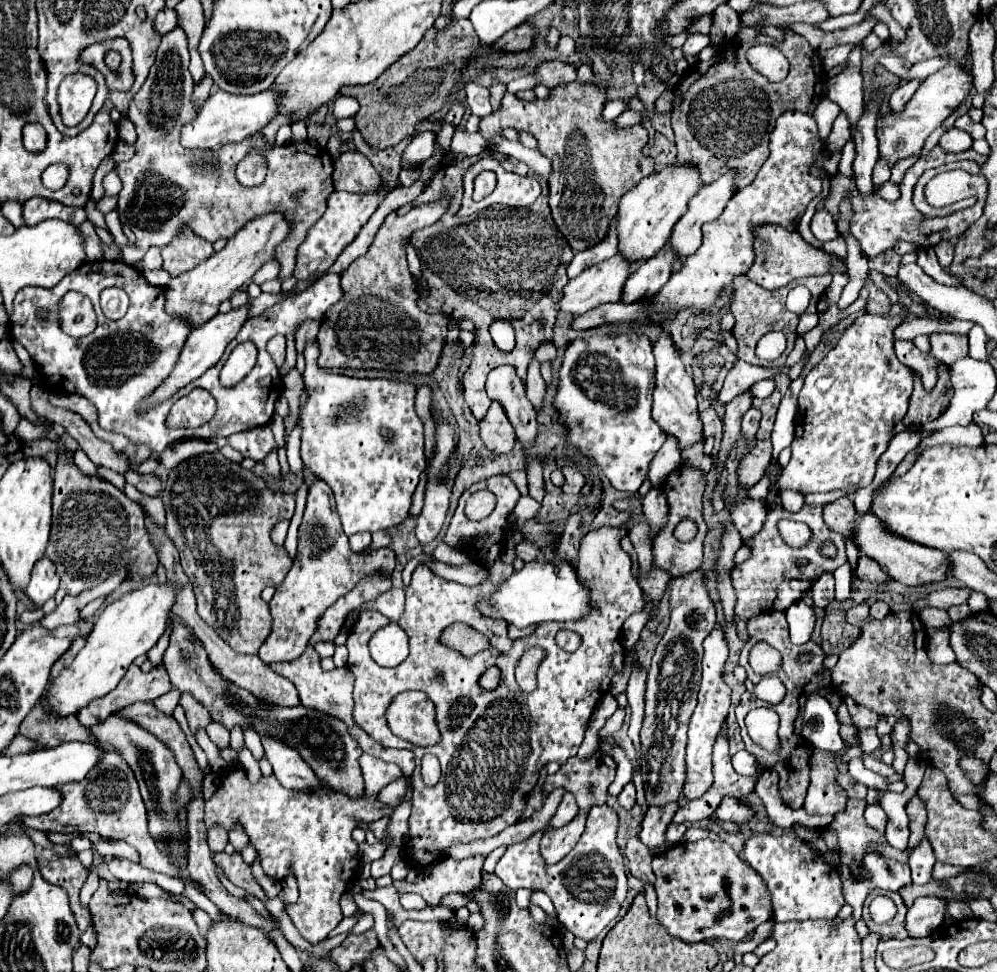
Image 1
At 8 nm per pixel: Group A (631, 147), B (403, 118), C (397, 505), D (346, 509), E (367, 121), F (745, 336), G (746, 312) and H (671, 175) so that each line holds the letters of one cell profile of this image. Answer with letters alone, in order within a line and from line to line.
A
B E
C D
F G
H

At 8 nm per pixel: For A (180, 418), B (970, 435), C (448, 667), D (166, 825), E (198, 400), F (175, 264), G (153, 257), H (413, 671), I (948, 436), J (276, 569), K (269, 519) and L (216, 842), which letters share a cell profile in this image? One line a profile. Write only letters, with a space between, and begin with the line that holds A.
A E
B I
C H
D
F
G
J K
L

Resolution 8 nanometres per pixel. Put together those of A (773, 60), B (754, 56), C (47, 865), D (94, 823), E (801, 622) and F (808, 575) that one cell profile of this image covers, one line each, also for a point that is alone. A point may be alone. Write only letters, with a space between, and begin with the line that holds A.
A B
C
D
E
F

